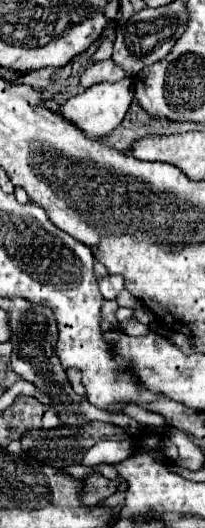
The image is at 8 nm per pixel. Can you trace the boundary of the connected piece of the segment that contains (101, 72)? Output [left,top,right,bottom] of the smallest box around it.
[79,59,125,89]

